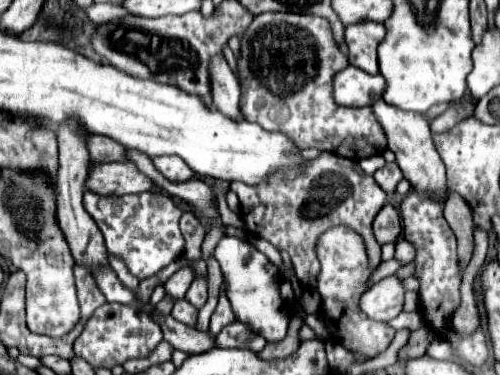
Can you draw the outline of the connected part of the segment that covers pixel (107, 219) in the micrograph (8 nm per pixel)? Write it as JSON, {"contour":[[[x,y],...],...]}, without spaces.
{"contour":[[[85,189],[85,209],[99,225],[105,247],[111,255],[125,261],[131,275],[139,281],[159,273],[163,267],[171,263],[171,259],[179,259],[185,249],[185,239],[179,229],[179,219],[183,215],[181,207],[161,191],[137,193],[137,195],[97,195],[91,189]]]}

